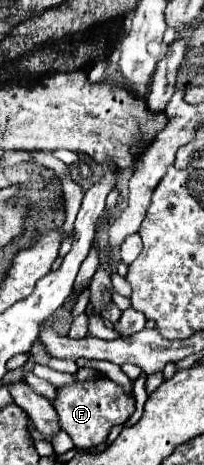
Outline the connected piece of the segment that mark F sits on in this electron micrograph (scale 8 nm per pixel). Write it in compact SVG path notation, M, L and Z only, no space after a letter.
M87 380L87 382L75 382L73 386L59 388L59 396L55 402L55 410L59 414L61 430L65 430L71 440L75 442L75 448L93 448L105 442L111 426L123 424L135 410L135 400L129 398L121 386L105 380Z

